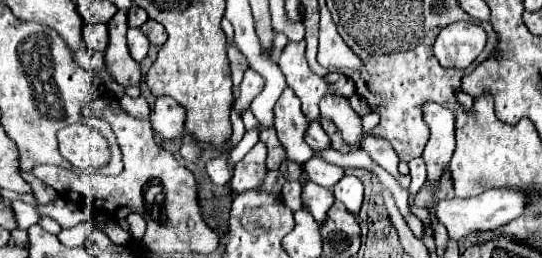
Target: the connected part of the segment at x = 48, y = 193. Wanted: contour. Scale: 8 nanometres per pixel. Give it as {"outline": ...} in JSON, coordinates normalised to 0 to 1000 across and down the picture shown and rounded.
{"outline":[[[39,667],[39,682],[54,705],[54,721],[61,729],[61,752],[65,752],[65,767],[68,767],[68,783],[72,791],[90,791],[90,783],[98,783],[105,760],[105,744],[94,729],[94,721],[87,721],[87,713],[79,713],[68,682],[61,682],[61,674],[54,674],[54,667]]]}

